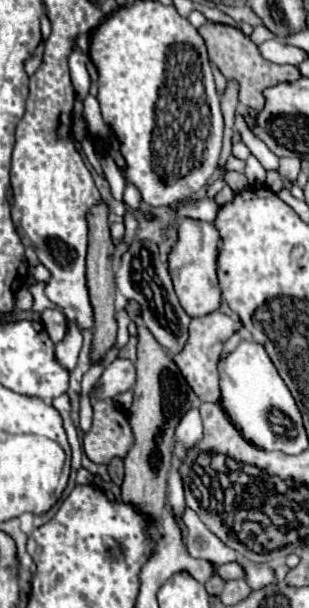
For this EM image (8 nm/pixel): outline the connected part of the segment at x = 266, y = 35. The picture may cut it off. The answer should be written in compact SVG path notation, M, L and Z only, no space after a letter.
M258 25L256 29L254 29L254 33L250 35L250 39L256 43L256 45L260 45L262 41L268 41L268 39L276 39L276 35L266 27L266 25Z

